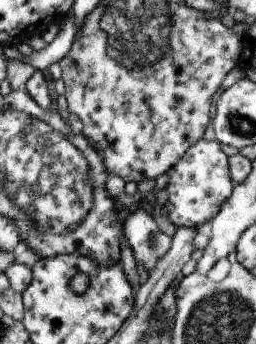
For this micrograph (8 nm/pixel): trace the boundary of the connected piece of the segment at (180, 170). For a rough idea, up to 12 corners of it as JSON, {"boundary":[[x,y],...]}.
{"boundary":[[201,139],[168,171],[169,220],[208,227],[232,193],[219,142]]}

